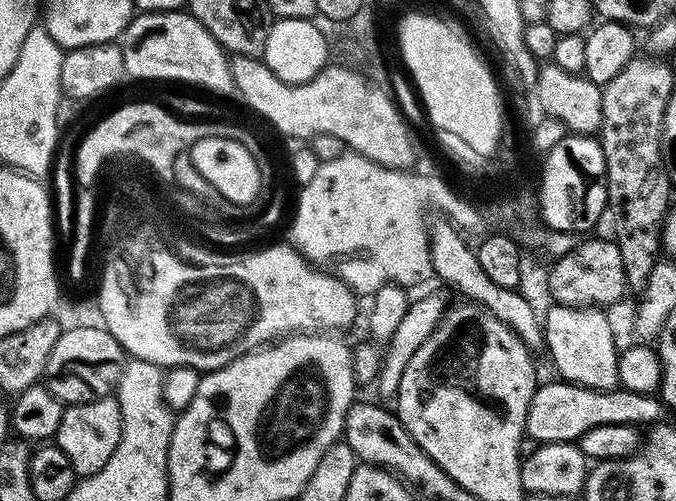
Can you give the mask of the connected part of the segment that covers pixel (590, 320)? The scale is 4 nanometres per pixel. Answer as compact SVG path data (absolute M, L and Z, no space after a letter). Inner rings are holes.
M553 303L546 316L544 326L544 345L552 355L555 374L561 381L580 384L596 391L610 391L620 383L619 355L616 336L608 321L607 311L599 307L575 308L565 304Z

